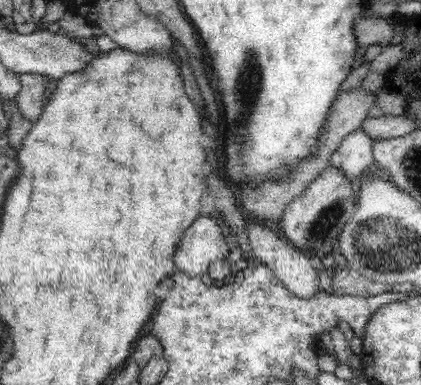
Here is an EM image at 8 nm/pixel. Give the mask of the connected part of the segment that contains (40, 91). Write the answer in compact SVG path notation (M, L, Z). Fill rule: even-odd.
M36 73L19 74L21 89L17 92L17 102L20 113L28 118L28 121L36 122L43 111L44 106L44 75Z

